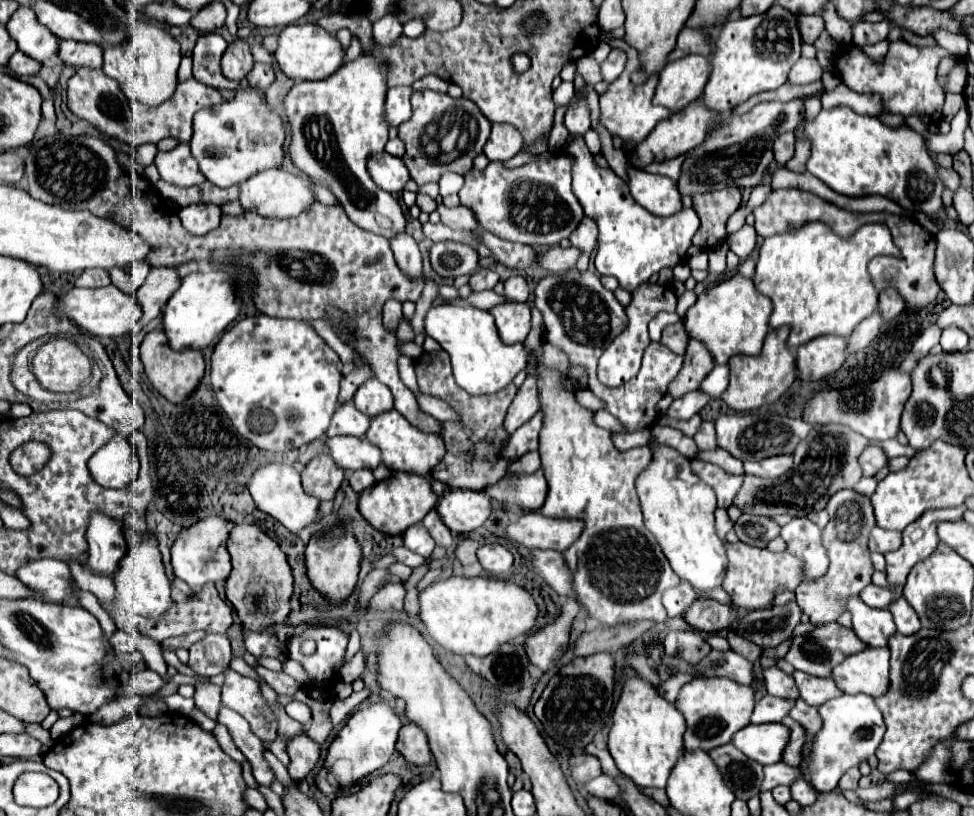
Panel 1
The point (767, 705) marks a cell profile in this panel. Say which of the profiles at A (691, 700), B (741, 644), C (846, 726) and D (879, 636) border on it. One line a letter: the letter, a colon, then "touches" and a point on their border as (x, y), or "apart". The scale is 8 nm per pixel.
A: touches (752, 712)
B: apart
C: apart
D: apart

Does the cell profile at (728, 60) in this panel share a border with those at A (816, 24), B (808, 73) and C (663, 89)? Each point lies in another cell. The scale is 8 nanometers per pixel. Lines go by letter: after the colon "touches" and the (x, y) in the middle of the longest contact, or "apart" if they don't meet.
A: touches (799, 29)
B: touches (791, 69)
C: touches (709, 75)

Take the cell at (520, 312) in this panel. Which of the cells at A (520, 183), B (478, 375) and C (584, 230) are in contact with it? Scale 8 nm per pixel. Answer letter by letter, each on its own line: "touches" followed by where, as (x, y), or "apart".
A: apart
B: touches (498, 332)
C: apart

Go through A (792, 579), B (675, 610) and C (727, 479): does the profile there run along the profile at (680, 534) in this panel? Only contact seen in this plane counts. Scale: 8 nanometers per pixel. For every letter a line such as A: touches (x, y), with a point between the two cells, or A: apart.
A: touches (727, 565)
B: touches (689, 583)
C: touches (704, 481)

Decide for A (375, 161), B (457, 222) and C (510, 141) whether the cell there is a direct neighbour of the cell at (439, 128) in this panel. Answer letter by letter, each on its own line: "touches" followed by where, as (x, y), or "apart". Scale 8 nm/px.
A: touches (406, 167)
B: apart
C: touches (487, 137)

